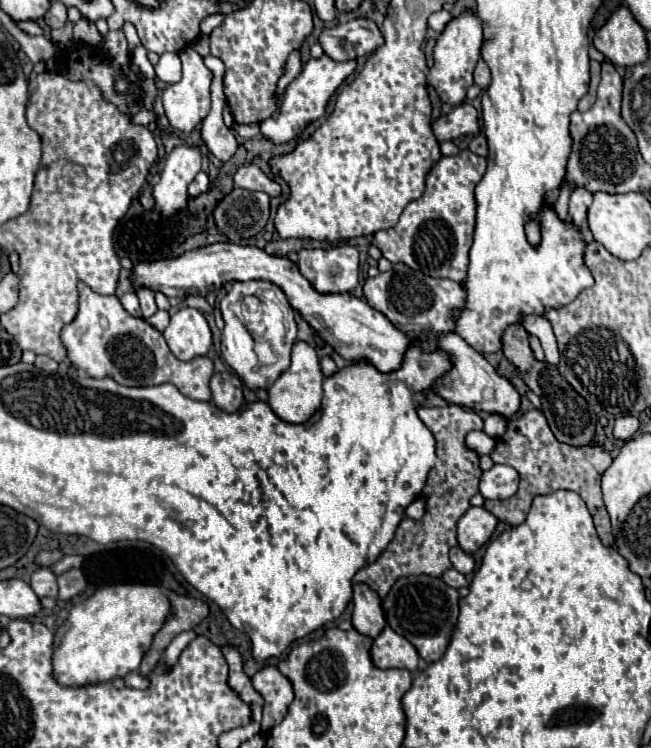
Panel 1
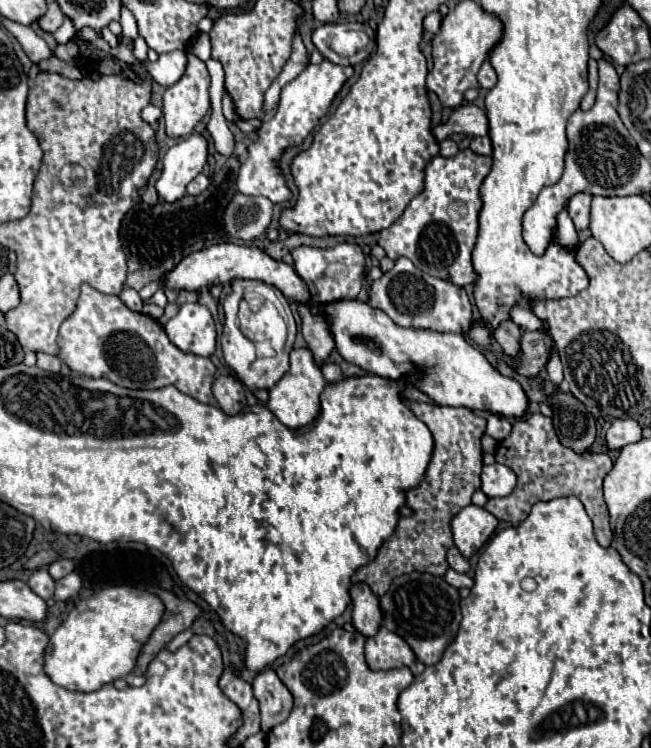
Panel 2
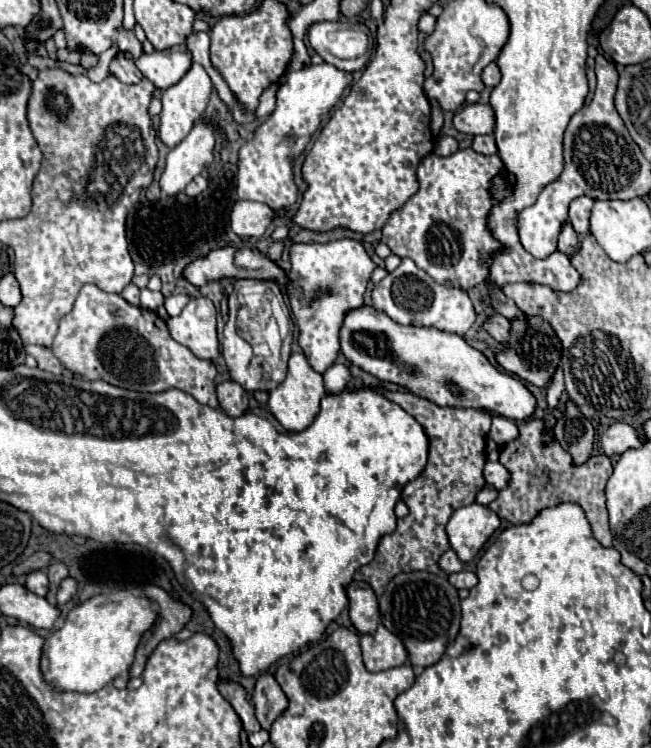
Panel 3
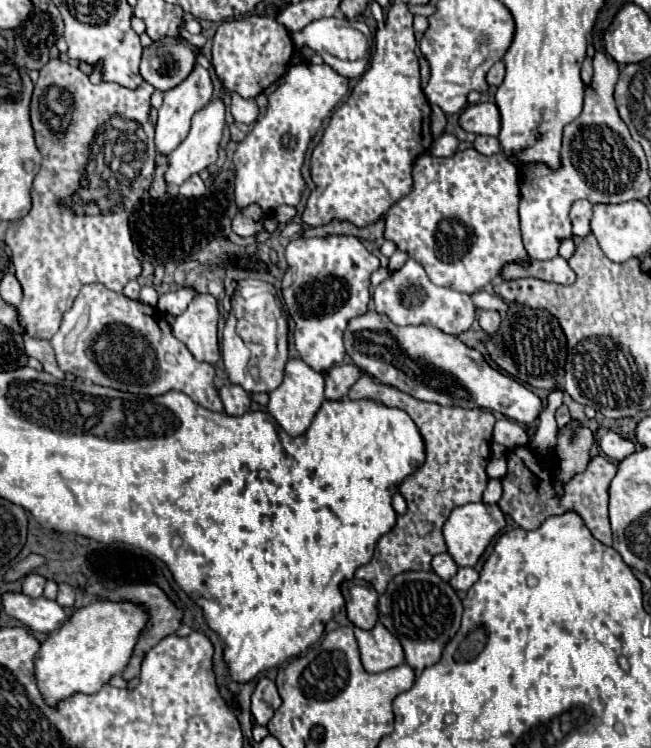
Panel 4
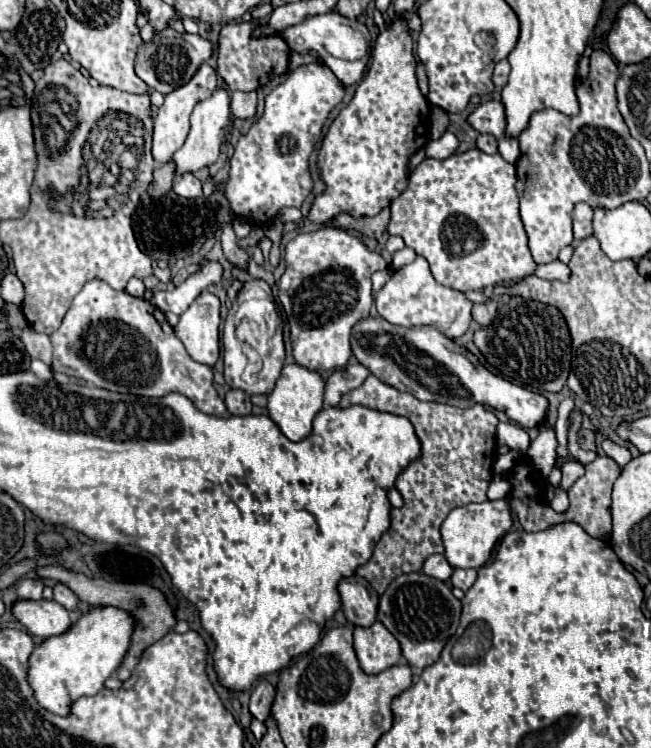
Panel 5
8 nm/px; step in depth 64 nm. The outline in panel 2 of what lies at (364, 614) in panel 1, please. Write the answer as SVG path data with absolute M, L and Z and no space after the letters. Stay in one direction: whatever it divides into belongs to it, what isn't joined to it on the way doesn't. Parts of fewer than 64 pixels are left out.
M352 584L352 624L364 636L374 636L382 626L382 610L378 596L366 584Z

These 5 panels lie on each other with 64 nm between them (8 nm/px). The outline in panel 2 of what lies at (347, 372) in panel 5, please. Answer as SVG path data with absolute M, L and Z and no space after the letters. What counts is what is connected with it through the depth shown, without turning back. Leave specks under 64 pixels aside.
M324 362L322 364L322 374L326 378L326 382L336 382L342 378L342 370L338 364L332 364L332 362Z

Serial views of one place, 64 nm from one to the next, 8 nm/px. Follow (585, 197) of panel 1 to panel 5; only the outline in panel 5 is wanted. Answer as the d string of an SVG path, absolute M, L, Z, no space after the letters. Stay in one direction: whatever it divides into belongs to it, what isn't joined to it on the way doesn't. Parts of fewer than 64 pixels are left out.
M580 202L572 210L572 220L574 220L574 238L584 240L592 234L592 206L586 202Z

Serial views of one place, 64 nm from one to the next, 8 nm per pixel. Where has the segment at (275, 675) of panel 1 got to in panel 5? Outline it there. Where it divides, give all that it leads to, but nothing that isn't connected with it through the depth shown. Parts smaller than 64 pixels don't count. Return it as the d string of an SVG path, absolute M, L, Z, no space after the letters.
M262 678L256 684L256 688L252 690L252 696L250 696L250 712L252 712L252 716L256 720L260 720L260 722L266 722L266 718L270 716L274 698L276 698L274 686L268 680Z

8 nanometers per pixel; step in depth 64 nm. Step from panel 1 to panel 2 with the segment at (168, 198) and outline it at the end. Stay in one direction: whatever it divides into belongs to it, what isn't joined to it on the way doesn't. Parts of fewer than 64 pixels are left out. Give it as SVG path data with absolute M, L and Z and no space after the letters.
M200 134L172 146L164 156L162 176L156 182L158 196L164 202L178 202L186 194L186 186L202 172L208 160L208 142Z

